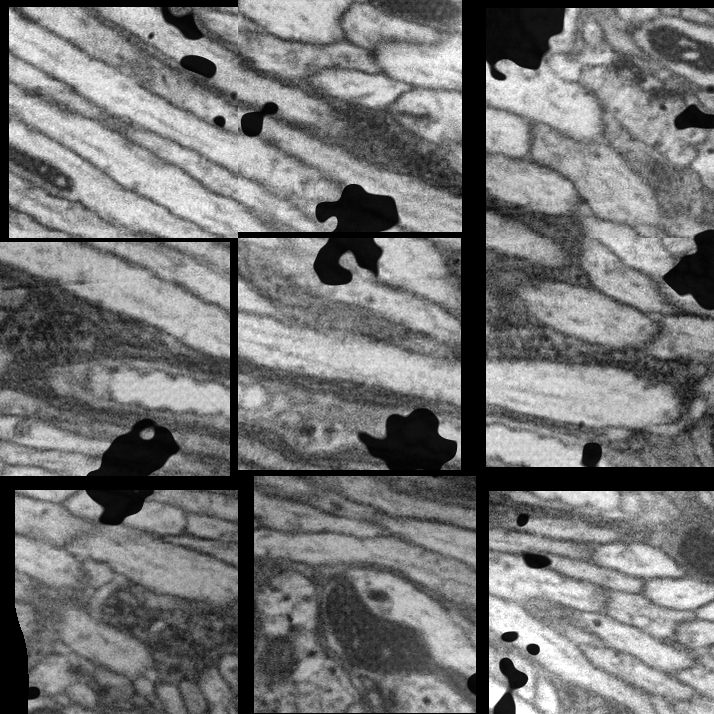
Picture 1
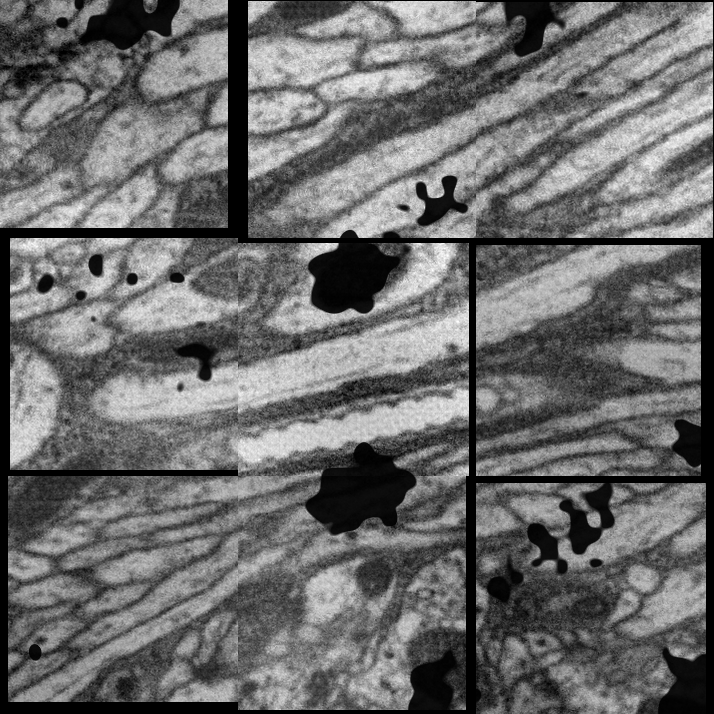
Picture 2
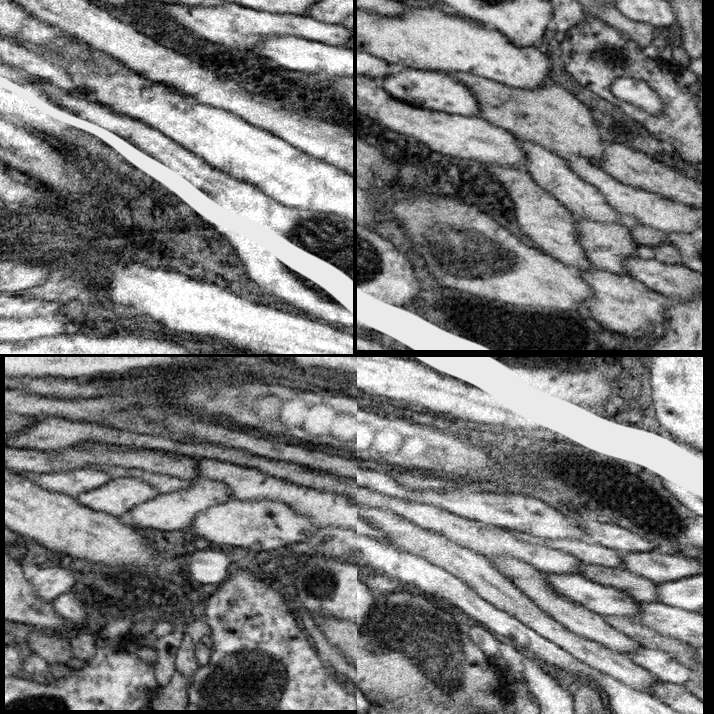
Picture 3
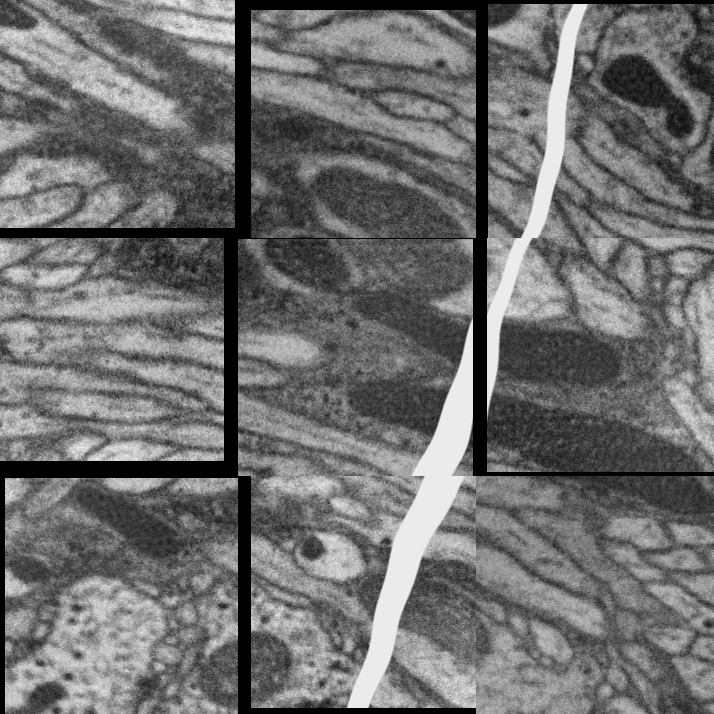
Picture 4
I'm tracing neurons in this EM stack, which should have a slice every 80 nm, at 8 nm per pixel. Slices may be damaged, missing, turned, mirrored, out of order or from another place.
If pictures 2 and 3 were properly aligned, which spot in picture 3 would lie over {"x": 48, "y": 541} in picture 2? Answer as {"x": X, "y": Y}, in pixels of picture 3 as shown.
{"x": 653, "y": 566}

